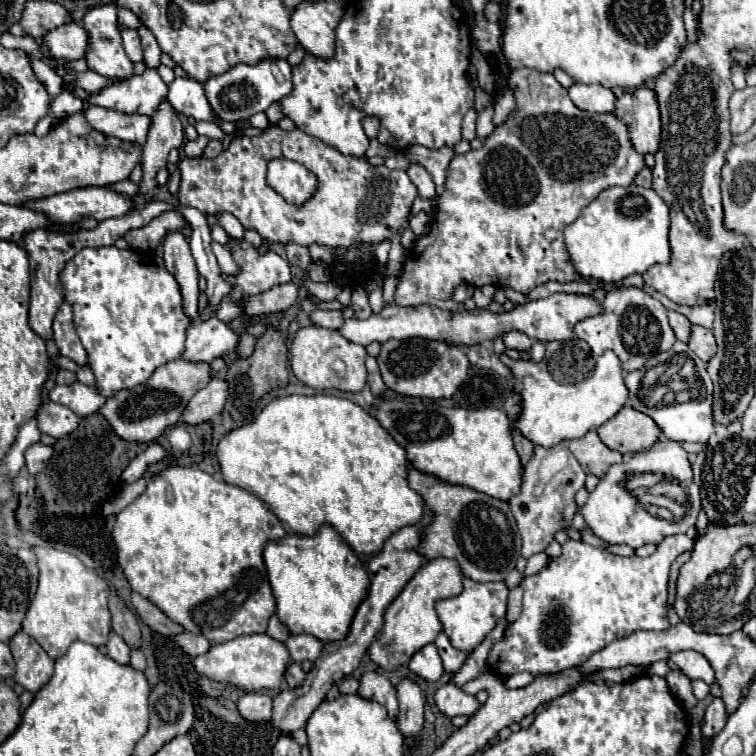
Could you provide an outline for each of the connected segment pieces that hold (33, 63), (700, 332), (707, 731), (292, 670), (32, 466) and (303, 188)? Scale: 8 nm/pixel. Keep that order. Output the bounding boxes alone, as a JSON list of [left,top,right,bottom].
[[28,55,64,97],[688,325,716,363],[702,699,728,739],[286,663,306,687],[24,443,52,475],[266,159,316,203]]

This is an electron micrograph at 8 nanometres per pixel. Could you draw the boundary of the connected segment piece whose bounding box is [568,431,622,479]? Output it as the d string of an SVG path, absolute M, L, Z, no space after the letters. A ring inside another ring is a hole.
M588 431L580 439L570 439L568 449L578 459L580 467L584 467L584 473L592 473L596 477L604 477L604 471L608 471L610 465L620 463L622 455L618 451L610 451L598 437L596 431Z

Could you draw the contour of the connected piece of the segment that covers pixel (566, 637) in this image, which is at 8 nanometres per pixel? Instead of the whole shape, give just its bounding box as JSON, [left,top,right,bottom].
[488,535,694,677]

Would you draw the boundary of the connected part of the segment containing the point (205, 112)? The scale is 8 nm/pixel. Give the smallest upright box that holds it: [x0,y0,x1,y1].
[168,77,236,133]

